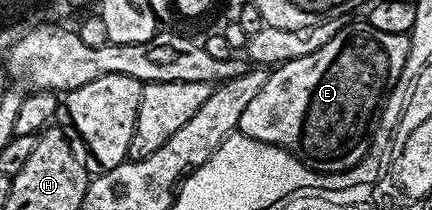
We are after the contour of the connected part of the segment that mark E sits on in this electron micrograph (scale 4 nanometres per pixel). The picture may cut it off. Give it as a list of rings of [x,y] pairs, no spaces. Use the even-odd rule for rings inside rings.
[[[366,23],[360,25],[344,24],[341,31],[337,31],[337,35],[333,35],[333,39],[329,39],[329,43],[325,43],[325,47],[317,47],[317,51],[313,51],[313,55],[304,55],[302,59],[293,59],[286,61],[285,64],[272,68],[267,74],[267,82],[265,87],[261,87],[261,91],[257,91],[256,97],[249,102],[249,107],[245,107],[239,120],[238,132],[257,139],[261,143],[269,143],[270,145],[280,145],[285,150],[290,151],[294,157],[299,158],[308,169],[314,169],[321,173],[338,173],[346,169],[354,168],[354,165],[368,156],[369,147],[373,145],[370,138],[362,139],[367,127],[374,127],[379,124],[379,116],[383,113],[383,102],[386,101],[388,95],[393,91],[393,87],[397,83],[397,79],[401,79],[401,71],[405,67],[405,63],[409,59],[409,51],[411,50],[411,39],[406,33],[401,35],[389,35],[386,31],[377,31],[377,27]]]

